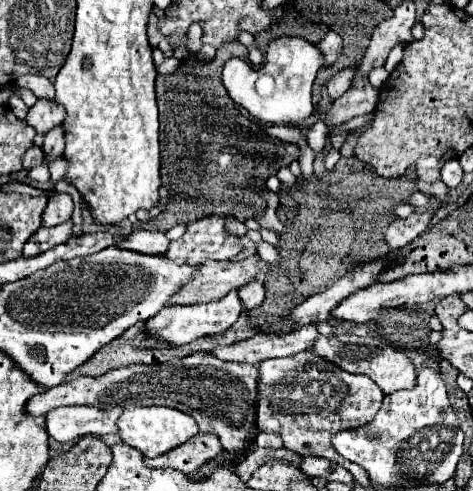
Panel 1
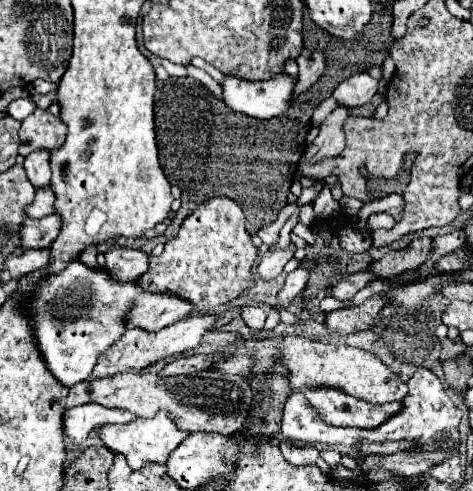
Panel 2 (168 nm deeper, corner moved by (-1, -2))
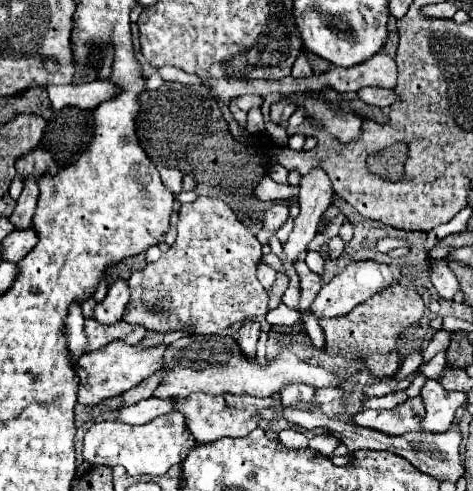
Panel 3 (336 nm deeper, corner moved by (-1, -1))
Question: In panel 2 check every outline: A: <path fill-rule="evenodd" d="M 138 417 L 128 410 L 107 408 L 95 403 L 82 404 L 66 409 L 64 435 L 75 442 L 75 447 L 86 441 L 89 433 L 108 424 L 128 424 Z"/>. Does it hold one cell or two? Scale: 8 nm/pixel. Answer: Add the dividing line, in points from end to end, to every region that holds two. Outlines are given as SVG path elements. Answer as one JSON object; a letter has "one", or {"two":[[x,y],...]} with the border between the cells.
{"A":"one"}

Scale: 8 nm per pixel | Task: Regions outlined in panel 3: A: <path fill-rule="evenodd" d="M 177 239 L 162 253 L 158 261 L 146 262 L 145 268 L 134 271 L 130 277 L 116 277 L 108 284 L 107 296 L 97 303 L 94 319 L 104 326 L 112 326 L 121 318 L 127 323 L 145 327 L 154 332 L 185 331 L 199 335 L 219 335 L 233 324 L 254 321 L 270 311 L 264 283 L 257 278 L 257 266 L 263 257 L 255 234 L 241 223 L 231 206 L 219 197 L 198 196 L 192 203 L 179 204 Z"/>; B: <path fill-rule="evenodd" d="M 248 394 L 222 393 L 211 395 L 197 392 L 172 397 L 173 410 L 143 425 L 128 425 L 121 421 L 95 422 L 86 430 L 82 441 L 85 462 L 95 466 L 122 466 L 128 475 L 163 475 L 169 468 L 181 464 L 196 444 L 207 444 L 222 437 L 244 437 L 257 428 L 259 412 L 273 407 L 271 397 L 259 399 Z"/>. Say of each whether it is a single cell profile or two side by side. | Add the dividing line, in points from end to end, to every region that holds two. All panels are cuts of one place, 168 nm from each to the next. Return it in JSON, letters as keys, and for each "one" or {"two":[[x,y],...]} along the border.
{"A":{"two":[[128,278],[129,298],[124,307],[122,318]]},"B":{"two":[[173,410],[180,412],[184,416],[188,431],[196,443]]}}

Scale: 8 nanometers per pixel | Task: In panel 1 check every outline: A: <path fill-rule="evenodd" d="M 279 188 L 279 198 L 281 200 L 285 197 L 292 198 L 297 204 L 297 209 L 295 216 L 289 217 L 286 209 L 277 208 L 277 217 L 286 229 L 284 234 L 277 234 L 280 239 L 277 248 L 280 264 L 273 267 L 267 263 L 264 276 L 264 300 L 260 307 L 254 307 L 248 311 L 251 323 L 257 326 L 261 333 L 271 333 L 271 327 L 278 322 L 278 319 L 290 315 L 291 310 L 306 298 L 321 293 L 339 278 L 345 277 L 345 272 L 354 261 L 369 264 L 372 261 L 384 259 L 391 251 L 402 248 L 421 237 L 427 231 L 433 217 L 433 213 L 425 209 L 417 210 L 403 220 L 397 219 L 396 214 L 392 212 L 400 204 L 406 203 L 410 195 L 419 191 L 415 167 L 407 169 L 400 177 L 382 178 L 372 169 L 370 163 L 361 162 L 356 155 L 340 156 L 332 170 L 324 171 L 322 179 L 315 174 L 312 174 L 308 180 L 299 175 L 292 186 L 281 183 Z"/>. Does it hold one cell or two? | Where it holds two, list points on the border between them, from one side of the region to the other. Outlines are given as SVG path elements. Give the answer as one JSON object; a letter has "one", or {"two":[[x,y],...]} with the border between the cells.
{"A":{"two":[[396,219],[385,228],[383,233],[384,241],[390,251]]}}

